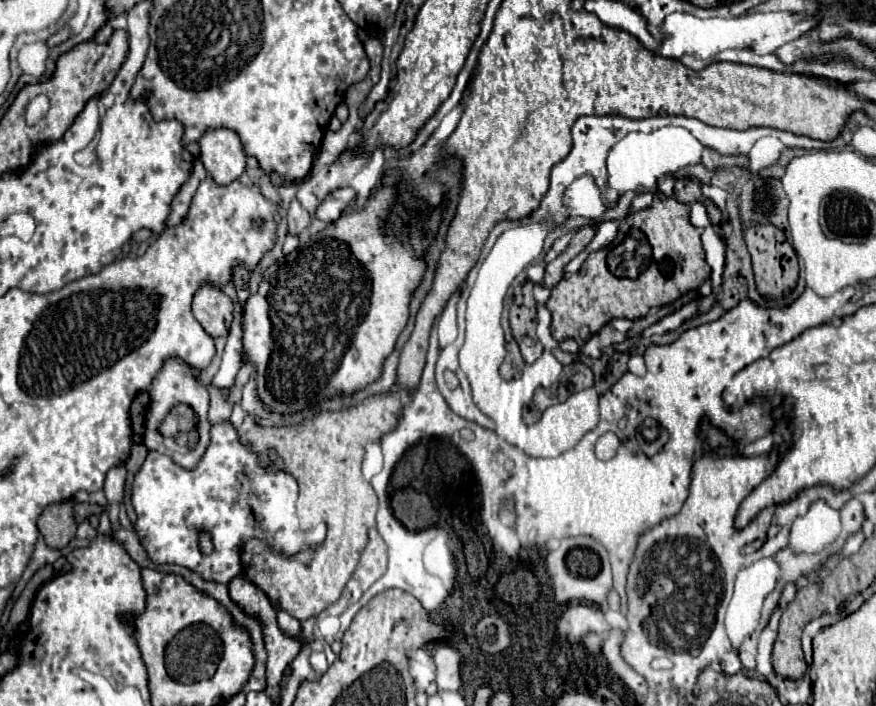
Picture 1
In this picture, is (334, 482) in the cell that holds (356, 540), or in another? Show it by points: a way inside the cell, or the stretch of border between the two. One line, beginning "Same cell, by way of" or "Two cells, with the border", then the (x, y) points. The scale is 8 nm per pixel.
Same cell, by way of (355, 515)

